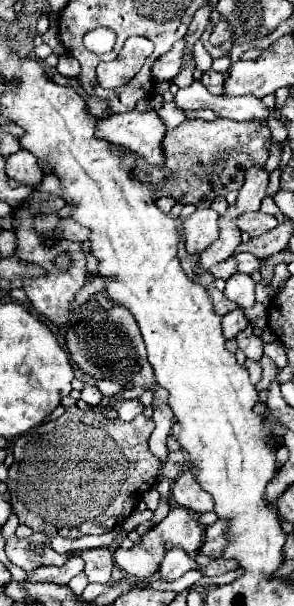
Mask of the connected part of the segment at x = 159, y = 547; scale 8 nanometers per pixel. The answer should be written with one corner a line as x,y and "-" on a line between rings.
171,504
171,510
169,514
159,522
155,524
153,528
149,528
143,536
141,536
141,542
139,544
133,544
133,548
117,548
115,550
115,562
117,566
127,574
127,576
133,576
133,578
148,578
154,574
154,565
160,563
165,556
165,552
169,548
183,548
185,554
189,558
195,560
195,556
199,554
199,548
203,544
203,526
191,516
191,512
179,504

